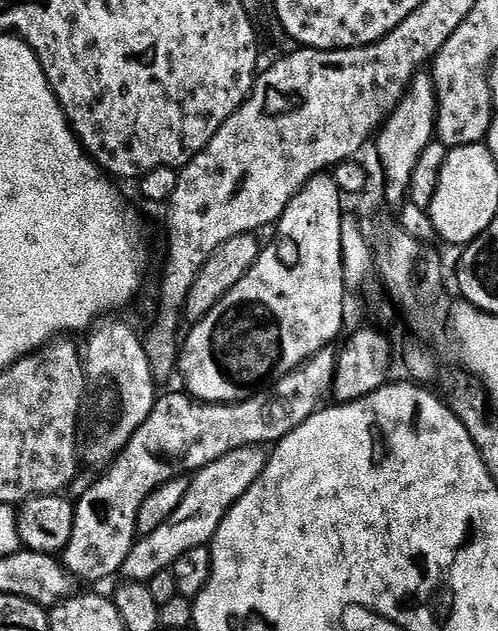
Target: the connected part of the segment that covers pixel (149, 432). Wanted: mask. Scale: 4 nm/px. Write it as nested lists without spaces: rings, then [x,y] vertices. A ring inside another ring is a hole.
[[[327,349],[314,355],[306,364],[297,370],[279,379],[269,388],[270,396],[265,399],[265,394],[251,395],[248,399],[242,399],[239,403],[204,403],[201,399],[191,397],[189,394],[162,395],[154,400],[152,413],[132,433],[128,445],[115,457],[113,463],[105,468],[106,475],[98,475],[94,480],[92,489],[88,489],[82,495],[77,496],[74,503],[74,524],[72,525],[72,541],[68,541],[65,551],[60,558],[66,564],[66,568],[74,574],[75,580],[86,583],[98,583],[101,579],[110,579],[121,572],[124,561],[128,561],[128,553],[134,548],[139,538],[136,529],[136,517],[140,517],[140,505],[160,485],[164,485],[170,479],[185,476],[212,465],[212,461],[220,461],[232,449],[241,447],[262,447],[276,445],[292,429],[304,425],[308,417],[312,417],[327,402],[334,386],[334,368],[336,355],[333,350]]]

